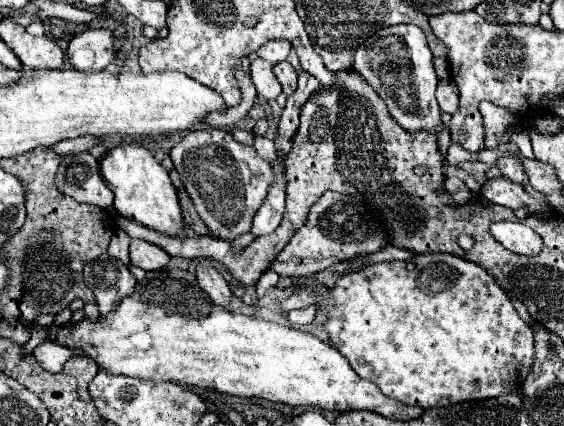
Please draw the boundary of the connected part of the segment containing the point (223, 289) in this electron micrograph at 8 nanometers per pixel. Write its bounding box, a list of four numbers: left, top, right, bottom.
[196,259,232,311]

